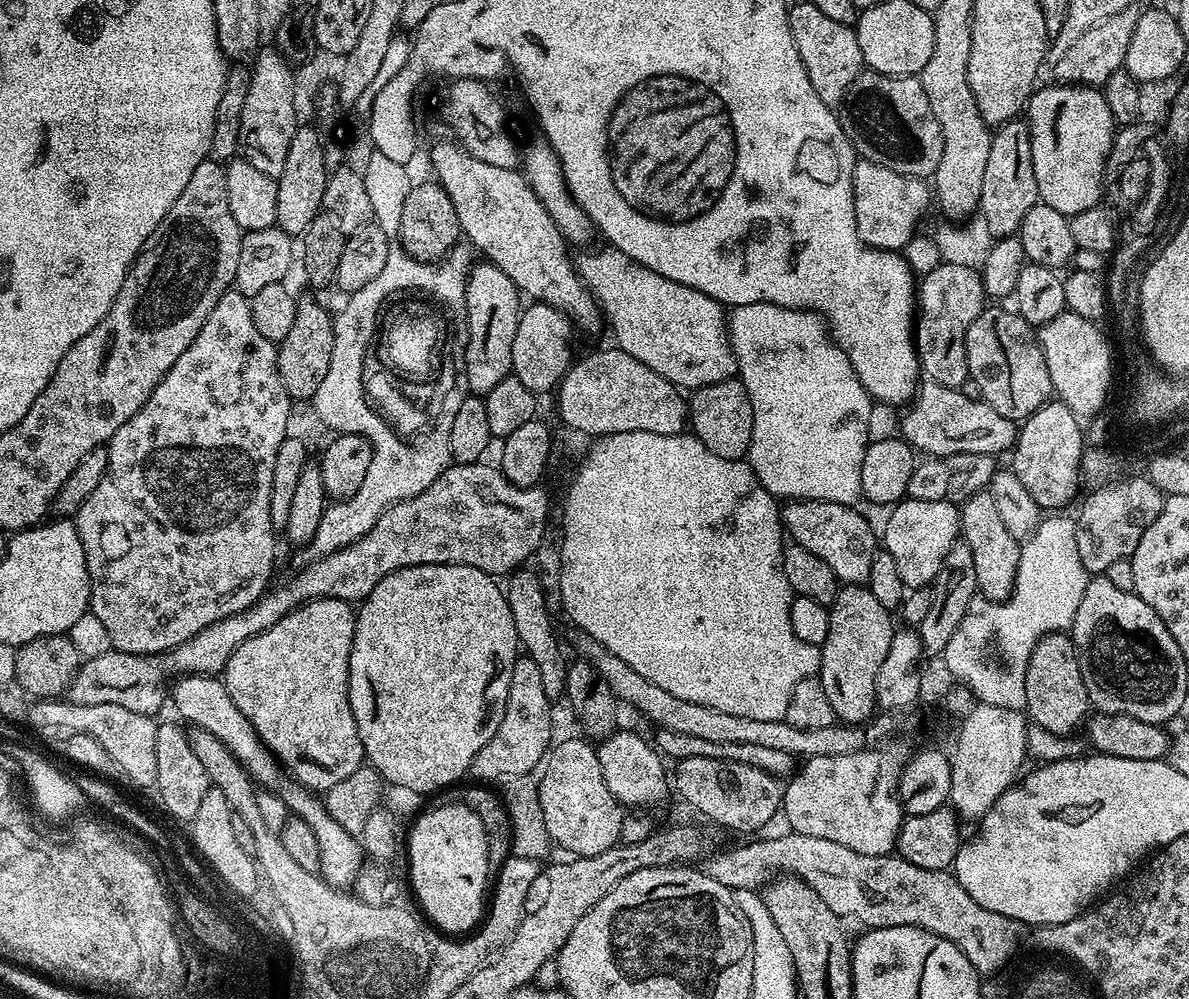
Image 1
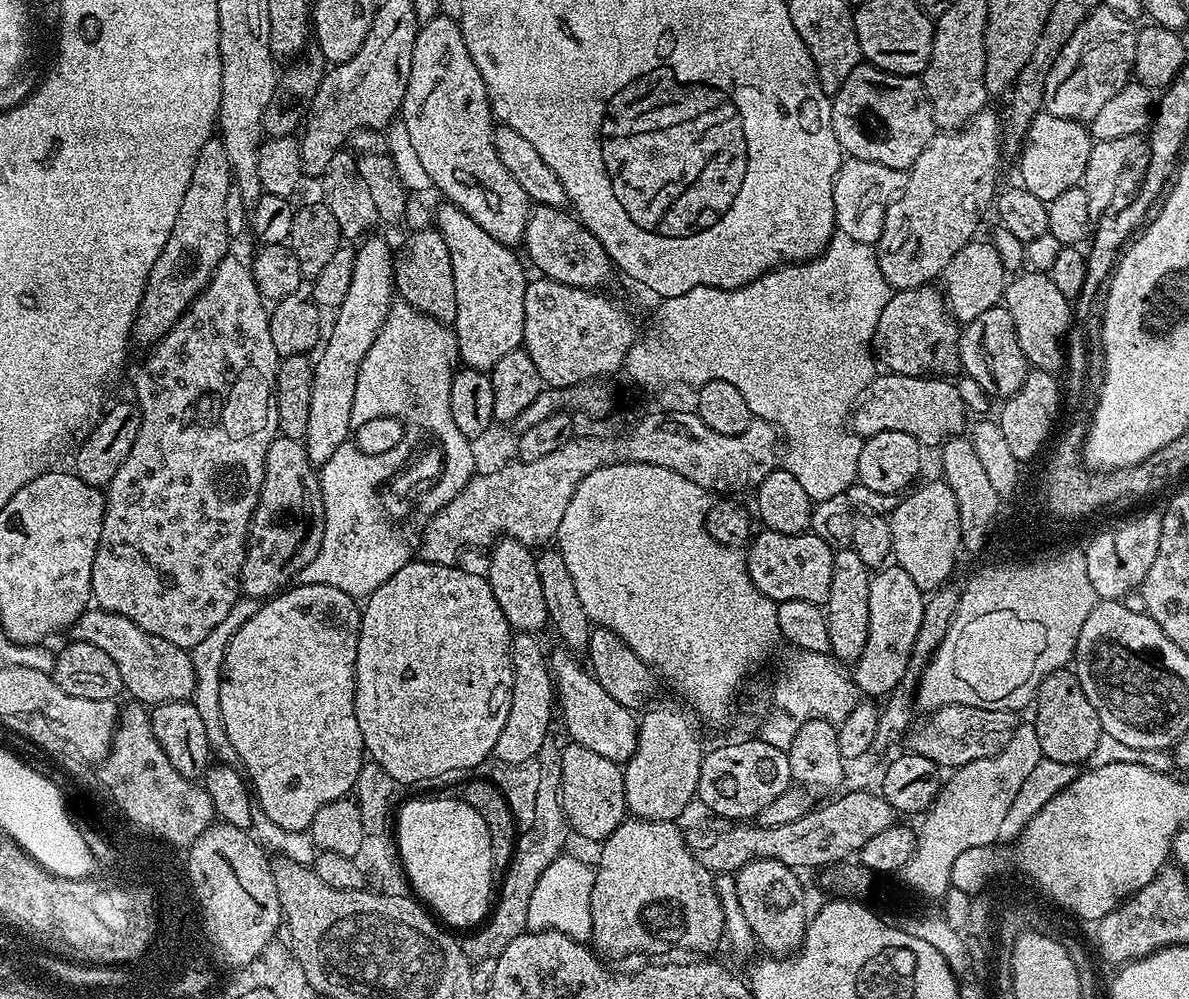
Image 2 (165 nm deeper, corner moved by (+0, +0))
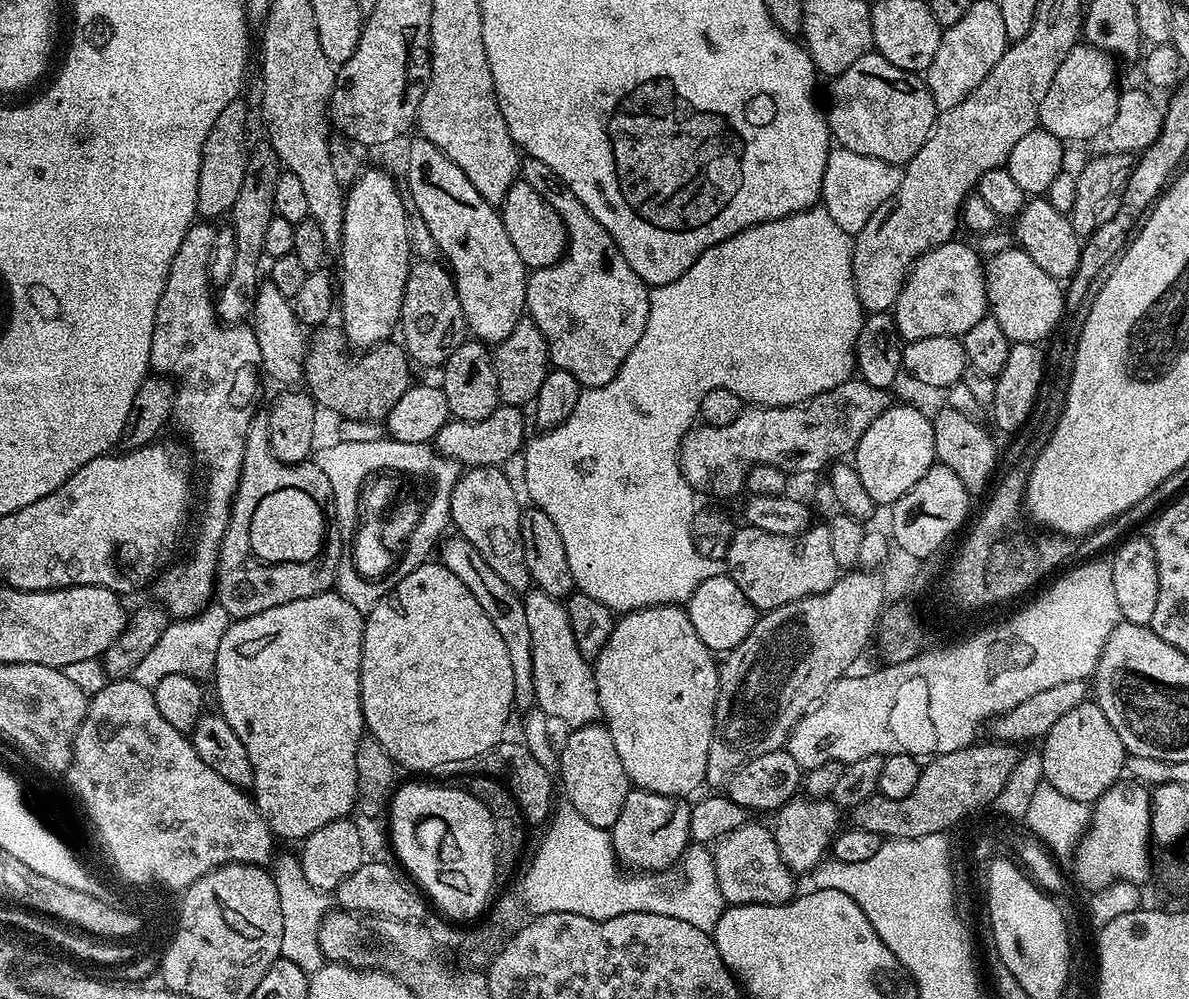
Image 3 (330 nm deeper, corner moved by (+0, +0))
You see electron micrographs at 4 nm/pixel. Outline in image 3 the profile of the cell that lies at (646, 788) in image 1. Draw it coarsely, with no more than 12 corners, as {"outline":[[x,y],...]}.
{"outline":[[523,593],[535,707],[597,723],[596,673],[567,607]]}

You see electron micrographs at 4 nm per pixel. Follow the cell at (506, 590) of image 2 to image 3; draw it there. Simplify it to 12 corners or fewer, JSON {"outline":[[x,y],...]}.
{"outline":[[499,467],[470,468],[451,527],[529,591],[522,505]]}

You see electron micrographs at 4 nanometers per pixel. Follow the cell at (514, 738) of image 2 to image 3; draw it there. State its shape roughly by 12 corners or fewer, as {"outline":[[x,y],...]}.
{"outline":[[465,536],[439,563],[466,582],[510,653],[515,707],[536,702],[530,626],[515,592]]}

